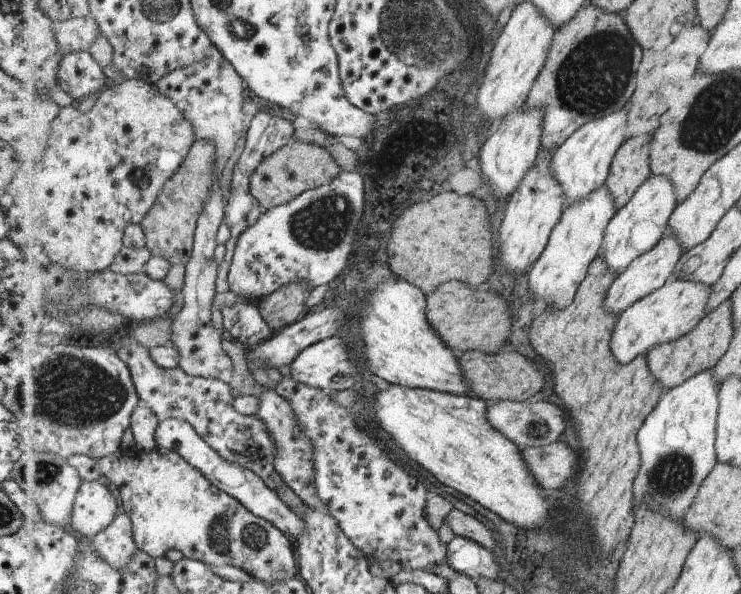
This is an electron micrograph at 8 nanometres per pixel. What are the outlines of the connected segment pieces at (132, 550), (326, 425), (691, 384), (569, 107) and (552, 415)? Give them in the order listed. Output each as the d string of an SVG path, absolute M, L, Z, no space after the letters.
M126 512L117 515L111 525L92 538L92 544L101 560L117 570L127 568L138 548L133 536L132 518Z
M285 364L279 368L283 374L283 380L278 384L276 391L291 402L293 412L297 416L301 430L311 438L315 446L315 486L319 498L329 506L331 515L351 539L351 542L359 550L362 550L367 558L375 560L395 560L402 565L403 570L432 571L435 566L447 564L448 544L441 542L437 530L434 530L427 522L425 508L427 508L427 488L425 484L416 482L403 468L399 468L391 458L383 454L375 440L359 428L351 416L347 407L341 407L333 401L333 392L307 386L303 382L297 382L291 374L291 366Z
M705 370L683 382L681 386L667 389L661 395L657 408L649 414L643 428L641 428L637 444L641 448L642 462L641 472L635 481L634 504L647 504L649 508L669 512L673 518L684 518L693 502L696 502L697 494L700 494L701 486L705 478L713 472L717 466L717 421L720 409L720 388L722 383L715 380L712 370Z
M592 1L557 29L545 68L535 81L525 107L543 110L544 150L555 150L587 123L619 112L637 86L642 46L633 38L623 14L607 12Z
M505 400L488 407L489 422L493 428L503 432L521 450L529 447L544 447L559 441L567 428L568 411L545 401L529 402Z

